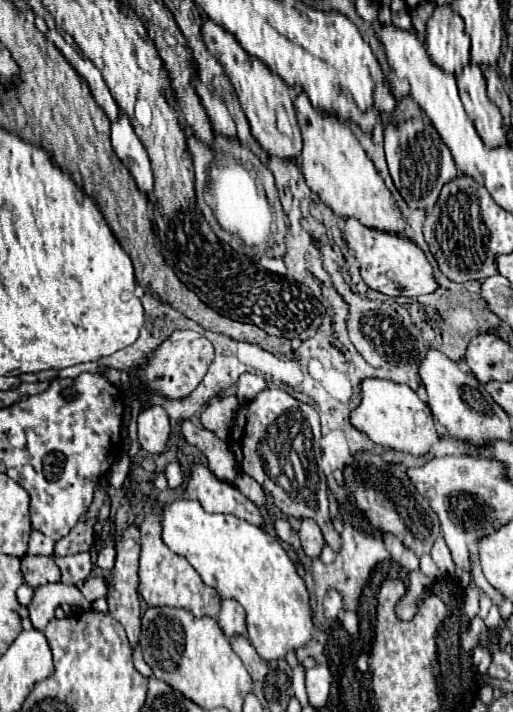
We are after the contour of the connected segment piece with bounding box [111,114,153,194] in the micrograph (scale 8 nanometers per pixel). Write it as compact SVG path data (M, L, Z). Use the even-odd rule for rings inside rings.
M121 114L119 120L111 124L111 144L115 154L123 162L123 166L131 172L137 188L143 194L149 194L153 190L153 174L149 166L149 156L125 114Z

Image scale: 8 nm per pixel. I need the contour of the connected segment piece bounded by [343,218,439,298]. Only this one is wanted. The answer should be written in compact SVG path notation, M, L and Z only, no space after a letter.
M347 218L343 234L349 248L353 248L355 258L361 264L363 280L369 288L387 296L411 296L411 298L431 294L439 288L431 264L427 262L425 254L415 242L397 234L383 234L381 230L371 230L355 218Z

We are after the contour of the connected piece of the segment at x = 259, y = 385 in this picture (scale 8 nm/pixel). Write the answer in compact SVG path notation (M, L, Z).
M245 372L245 374L239 376L239 382L237 382L237 390L235 390L235 394L237 394L239 402L243 404L243 402L249 402L249 400L251 400L259 390L263 390L265 386L267 386L267 382L265 382L265 378L263 378L261 374Z

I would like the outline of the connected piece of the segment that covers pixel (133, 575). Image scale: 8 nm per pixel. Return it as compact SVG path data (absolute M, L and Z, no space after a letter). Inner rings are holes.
M129 526L123 532L121 542L117 542L115 548L117 548L115 568L111 570L111 576L107 580L109 614L125 626L131 648L135 648L139 644L139 634L141 634L141 612L139 612L139 594L137 594L137 566L139 566L139 530L137 530L137 526Z

